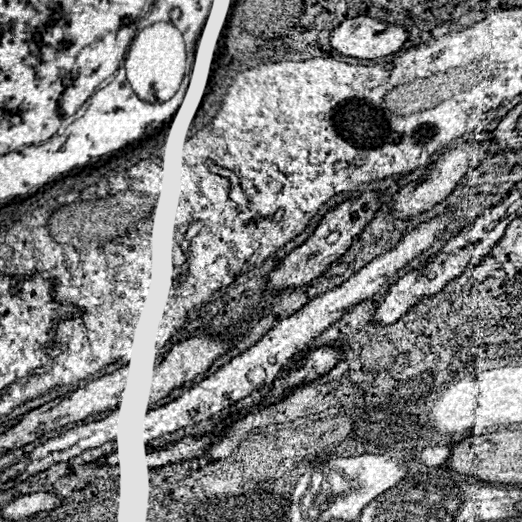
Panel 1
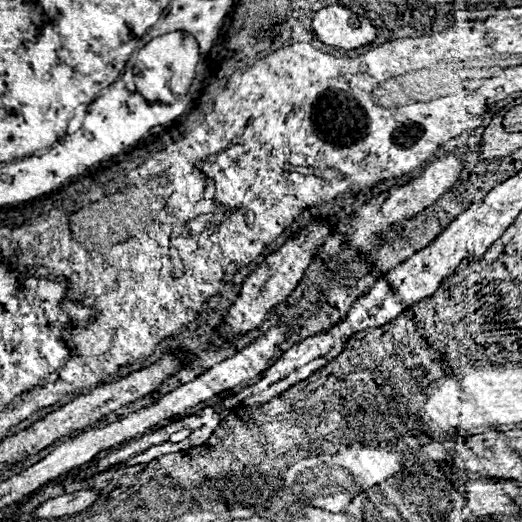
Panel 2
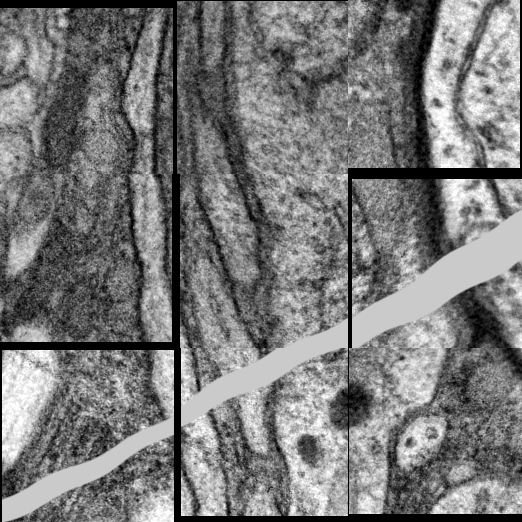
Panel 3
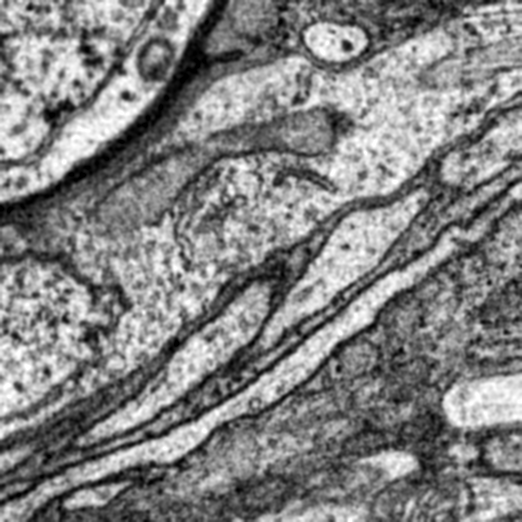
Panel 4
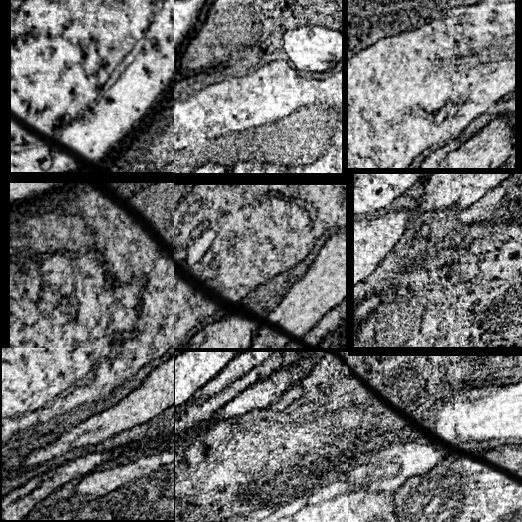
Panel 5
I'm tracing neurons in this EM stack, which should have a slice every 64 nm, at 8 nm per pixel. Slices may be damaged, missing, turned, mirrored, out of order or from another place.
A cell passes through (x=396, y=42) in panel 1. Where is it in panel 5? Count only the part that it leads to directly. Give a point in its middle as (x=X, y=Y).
(x=312, y=48)

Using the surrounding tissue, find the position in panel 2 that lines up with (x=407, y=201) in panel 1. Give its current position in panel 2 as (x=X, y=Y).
(x=398, y=196)

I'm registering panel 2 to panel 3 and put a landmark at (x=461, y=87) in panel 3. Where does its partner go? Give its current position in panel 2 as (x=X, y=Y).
(x=22, y=159)

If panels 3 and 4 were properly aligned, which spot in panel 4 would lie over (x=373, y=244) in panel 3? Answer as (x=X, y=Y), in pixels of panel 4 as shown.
(x=192, y=177)

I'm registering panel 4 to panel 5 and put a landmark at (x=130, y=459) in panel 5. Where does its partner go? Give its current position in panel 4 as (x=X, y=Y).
(x=125, y=471)

